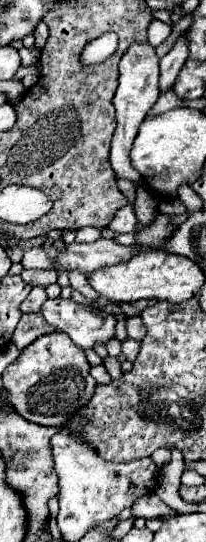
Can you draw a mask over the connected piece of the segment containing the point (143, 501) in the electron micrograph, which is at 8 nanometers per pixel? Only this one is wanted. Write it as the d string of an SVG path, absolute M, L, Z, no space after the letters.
M149 494L147 498L139 498L139 502L135 502L135 506L131 508L133 516L141 516L141 518L157 518L157 516L173 516L175 510L171 510L169 506L165 506L157 494Z

